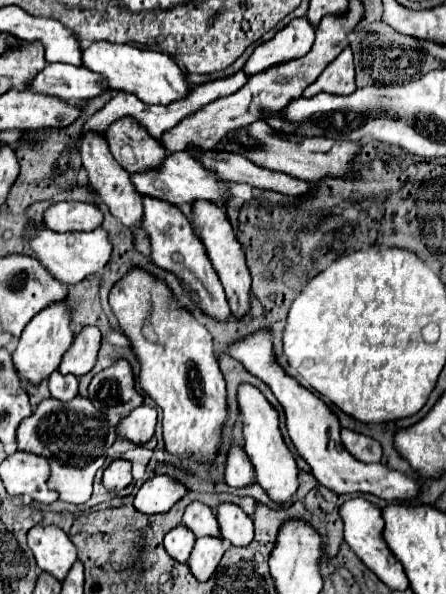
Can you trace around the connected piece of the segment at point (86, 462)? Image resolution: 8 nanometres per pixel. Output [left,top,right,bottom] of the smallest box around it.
[17,398,115,504]

